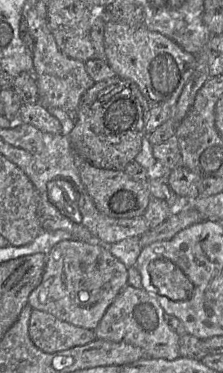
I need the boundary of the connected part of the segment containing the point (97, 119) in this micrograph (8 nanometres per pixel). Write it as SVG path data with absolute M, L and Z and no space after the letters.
M114 76L94 83L82 96L75 126L68 135L78 160L102 169L124 170L141 151L151 106L131 80Z

